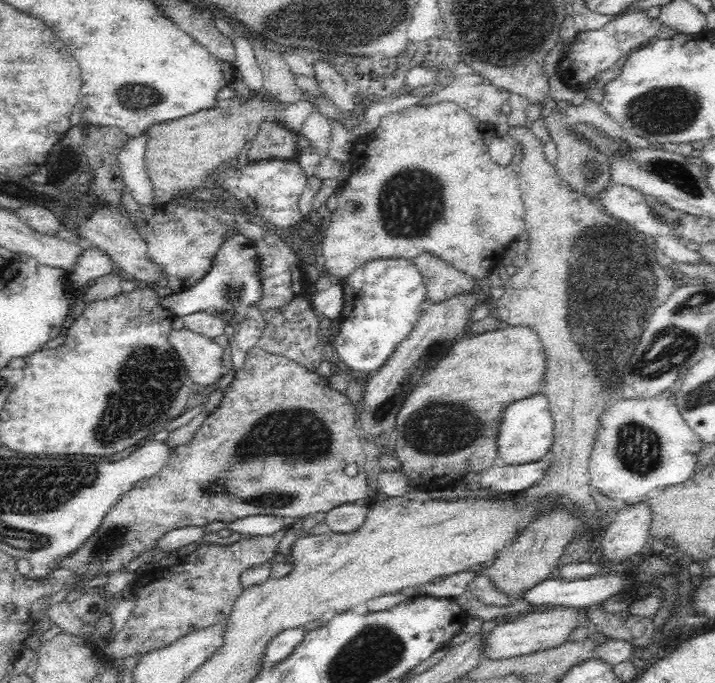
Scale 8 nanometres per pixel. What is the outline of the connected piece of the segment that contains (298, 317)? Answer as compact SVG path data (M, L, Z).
M304 295L292 299L282 312L278 311L276 316L270 318L258 338L257 345L266 352L285 356L311 371L316 371L323 352L321 339L320 315L313 307L311 299Z

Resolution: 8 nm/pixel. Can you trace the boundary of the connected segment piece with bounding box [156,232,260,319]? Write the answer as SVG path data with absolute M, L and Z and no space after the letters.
M236 232L228 240L228 244L224 244L224 247L219 250L211 270L200 282L188 290L167 293L156 300L160 310L167 312L172 319L182 318L196 312L216 313L233 309L239 311L238 314L241 316L243 309L254 300L258 300L260 296L260 283L256 280L252 247L248 247L248 242L250 242L248 238Z

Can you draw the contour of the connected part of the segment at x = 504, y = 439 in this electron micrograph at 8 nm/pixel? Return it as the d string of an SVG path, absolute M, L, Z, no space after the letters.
M541 391L532 396L521 397L506 405L500 414L500 426L496 428L496 463L506 467L522 467L535 463L550 455L555 438L553 416L549 409L547 396Z

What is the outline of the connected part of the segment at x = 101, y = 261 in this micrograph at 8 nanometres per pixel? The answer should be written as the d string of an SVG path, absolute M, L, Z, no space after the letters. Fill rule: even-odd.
M87 244L79 265L70 271L71 281L76 290L83 291L95 279L117 271L110 254L104 249Z

